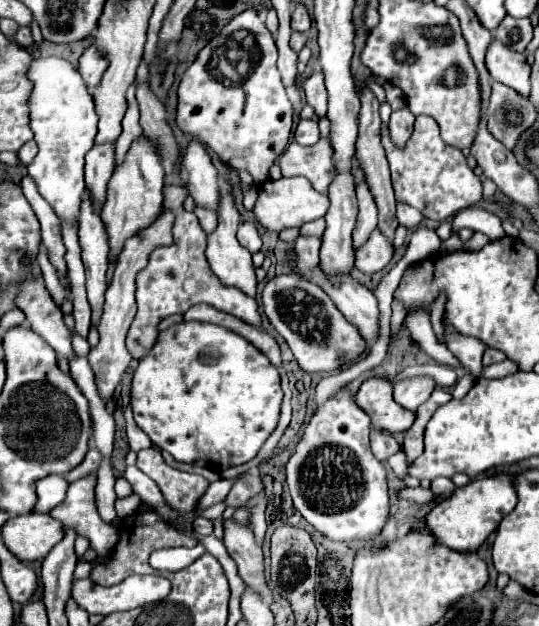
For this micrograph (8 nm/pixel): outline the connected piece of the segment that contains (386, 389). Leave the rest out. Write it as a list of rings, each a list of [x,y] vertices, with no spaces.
[[[372,376],[366,382],[362,382],[356,402],[370,414],[372,426],[388,430],[388,432],[406,432],[414,420],[416,412],[404,410],[394,398],[392,398],[392,384],[384,376]]]

